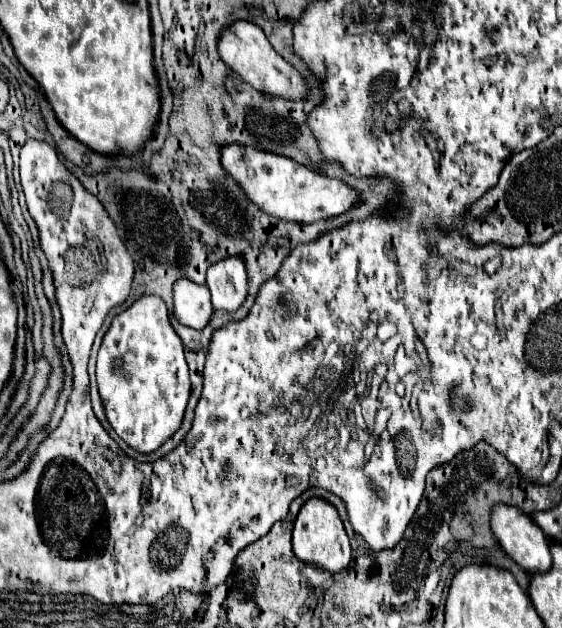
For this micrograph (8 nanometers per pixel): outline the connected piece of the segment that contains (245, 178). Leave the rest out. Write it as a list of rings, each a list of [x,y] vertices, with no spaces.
[[[233,145],[223,149],[221,163],[225,173],[233,181],[239,181],[247,197],[257,207],[261,207],[265,213],[271,213],[273,217],[279,217],[283,221],[313,223],[319,219],[337,217],[341,213],[347,213],[355,205],[359,205],[359,193],[347,183],[343,183],[341,179],[333,179],[329,175],[307,169],[283,155],[257,151],[253,147]]]

